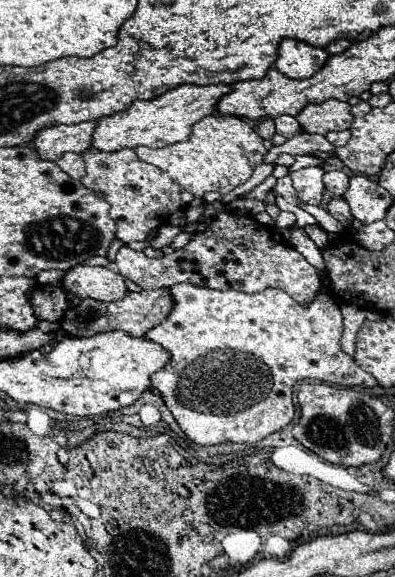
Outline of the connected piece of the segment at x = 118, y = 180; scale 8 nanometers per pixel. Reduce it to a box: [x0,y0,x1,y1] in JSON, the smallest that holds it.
[81,148,193,242]

